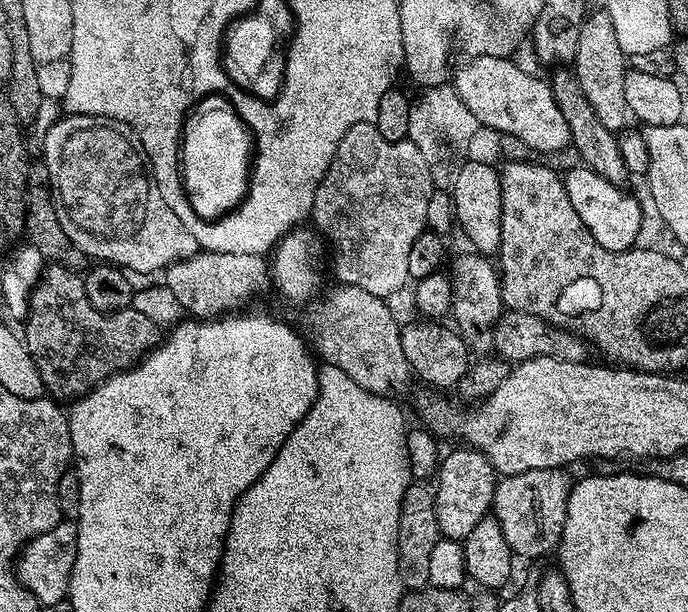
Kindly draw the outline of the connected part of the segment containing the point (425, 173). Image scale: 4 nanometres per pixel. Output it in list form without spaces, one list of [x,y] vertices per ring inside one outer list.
[[[373,121],[355,123],[343,135],[326,174],[320,179],[310,213],[315,231],[332,250],[332,266],[339,283],[353,284],[375,296],[391,298],[409,281],[407,259],[415,239],[427,229],[426,209],[436,188],[426,158],[425,151],[407,138],[383,138]]]

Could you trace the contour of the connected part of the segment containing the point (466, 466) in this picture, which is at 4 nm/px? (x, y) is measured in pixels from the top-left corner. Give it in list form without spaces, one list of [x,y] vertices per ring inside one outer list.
[[[459,446],[441,459],[438,475],[434,480],[436,517],[440,535],[445,541],[462,542],[489,515],[496,493],[498,473],[492,463],[474,448]]]

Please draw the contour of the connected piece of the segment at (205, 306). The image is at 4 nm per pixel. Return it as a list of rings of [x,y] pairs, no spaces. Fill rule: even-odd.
[[[201,250],[195,256],[175,260],[163,269],[162,284],[172,291],[181,309],[193,317],[219,318],[233,310],[243,309],[247,305],[244,303],[263,286],[264,275],[267,277],[269,272],[270,268],[264,256],[222,254]]]

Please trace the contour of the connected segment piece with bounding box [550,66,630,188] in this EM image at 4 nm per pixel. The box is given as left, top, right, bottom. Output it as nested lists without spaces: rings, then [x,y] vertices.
[[[560,66],[550,77],[550,85],[554,98],[565,115],[566,122],[569,124],[569,134],[571,136],[571,147],[576,147],[576,152],[601,176],[605,185],[613,188],[624,188],[627,185],[628,172],[630,165],[624,161],[624,156],[620,153],[620,146],[617,137],[594,114],[590,102],[586,102],[586,94],[582,94],[580,83],[576,81],[575,71],[567,67]]]

